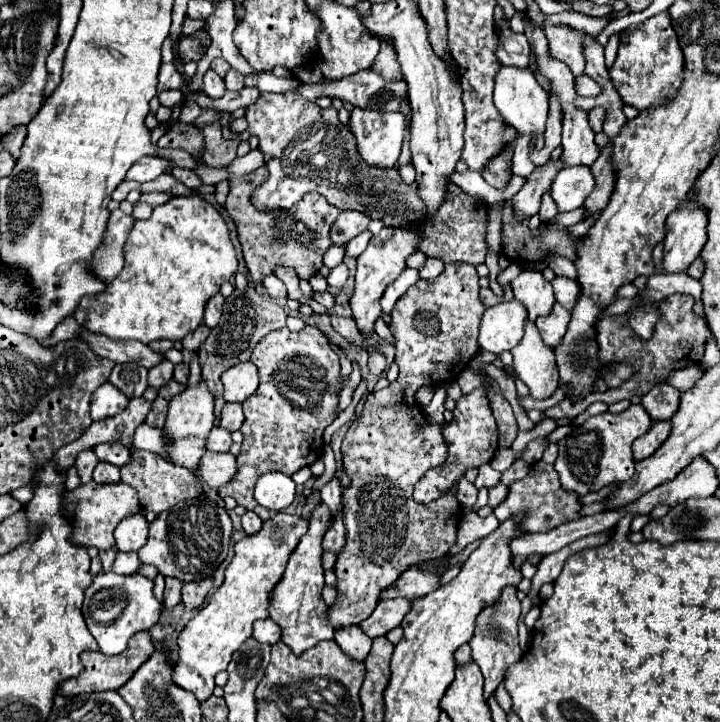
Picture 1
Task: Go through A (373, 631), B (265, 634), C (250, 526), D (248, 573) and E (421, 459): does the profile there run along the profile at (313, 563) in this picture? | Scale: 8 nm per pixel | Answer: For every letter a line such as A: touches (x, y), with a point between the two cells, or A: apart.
A: apart
B: touches (277, 625)
C: apart
D: touches (285, 568)
E: touches (328, 621)

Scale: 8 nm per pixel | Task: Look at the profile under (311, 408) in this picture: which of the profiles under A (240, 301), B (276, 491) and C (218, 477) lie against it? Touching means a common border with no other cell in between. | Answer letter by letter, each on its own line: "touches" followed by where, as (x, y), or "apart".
A: touches (263, 337)
B: touches (266, 473)
C: touches (233, 475)

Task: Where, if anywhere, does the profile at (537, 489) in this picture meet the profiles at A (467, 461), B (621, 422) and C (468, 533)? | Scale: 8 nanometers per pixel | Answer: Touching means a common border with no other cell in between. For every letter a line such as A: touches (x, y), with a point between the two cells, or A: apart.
A: apart
B: touches (560, 483)
C: touches (497, 517)

